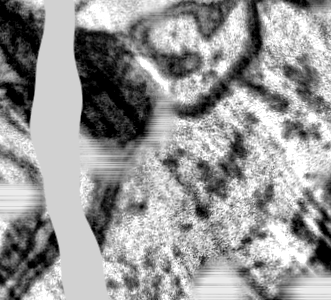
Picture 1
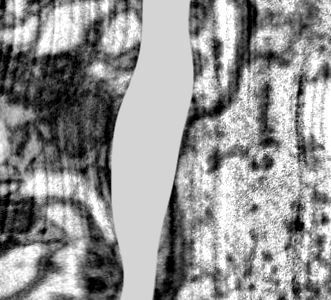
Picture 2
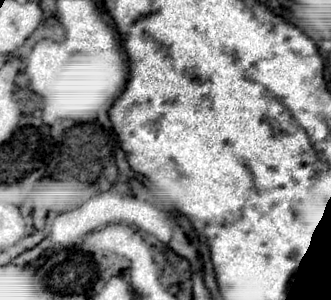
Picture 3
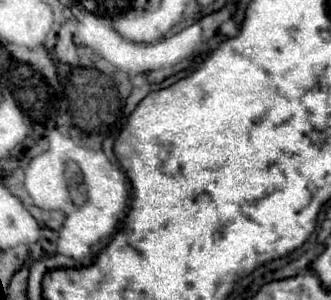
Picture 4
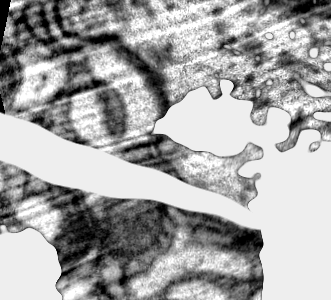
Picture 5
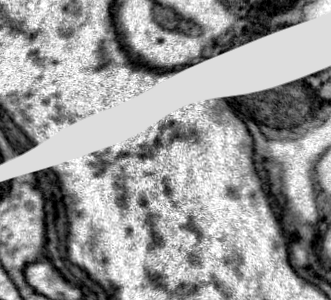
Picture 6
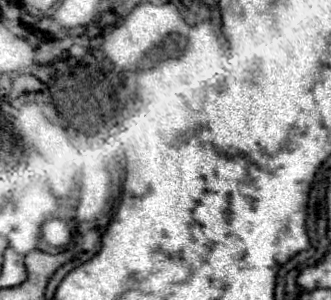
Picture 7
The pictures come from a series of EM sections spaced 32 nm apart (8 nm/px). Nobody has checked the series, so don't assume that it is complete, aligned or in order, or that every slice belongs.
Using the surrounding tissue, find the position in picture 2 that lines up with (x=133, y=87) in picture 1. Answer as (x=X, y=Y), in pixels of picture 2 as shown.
(x=90, y=98)

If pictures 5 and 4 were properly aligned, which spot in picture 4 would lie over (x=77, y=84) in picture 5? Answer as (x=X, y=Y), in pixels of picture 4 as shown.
(x=41, y=217)

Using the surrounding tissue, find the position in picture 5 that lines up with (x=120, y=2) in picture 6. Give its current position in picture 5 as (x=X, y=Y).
(x=98, y=49)

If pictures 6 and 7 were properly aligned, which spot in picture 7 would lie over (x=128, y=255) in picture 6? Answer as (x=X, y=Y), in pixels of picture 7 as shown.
(x=255, y=239)

